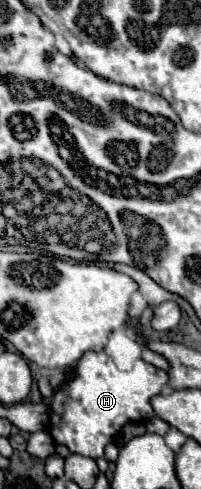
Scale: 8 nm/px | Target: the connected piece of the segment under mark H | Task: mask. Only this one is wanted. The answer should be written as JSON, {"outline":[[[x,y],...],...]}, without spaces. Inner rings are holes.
{"outline":[[[86,352],[70,380],[54,392],[50,404],[50,434],[56,444],[66,444],[70,452],[98,460],[104,456],[106,444],[120,434],[124,424],[154,418],[150,398],[160,394],[164,384],[166,372],[144,360],[136,360],[134,366],[124,372],[116,368],[106,352]]]}

